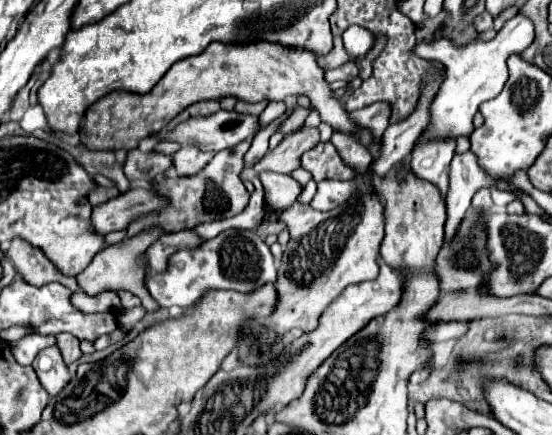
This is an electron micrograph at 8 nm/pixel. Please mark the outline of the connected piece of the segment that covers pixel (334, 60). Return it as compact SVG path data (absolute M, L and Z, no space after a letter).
M335 37L335 47L329 55L323 55L323 57L317 57L317 63L323 67L323 69L335 69L335 67L341 67L345 63L349 63L349 53L345 51L343 43L341 43L341 37Z

